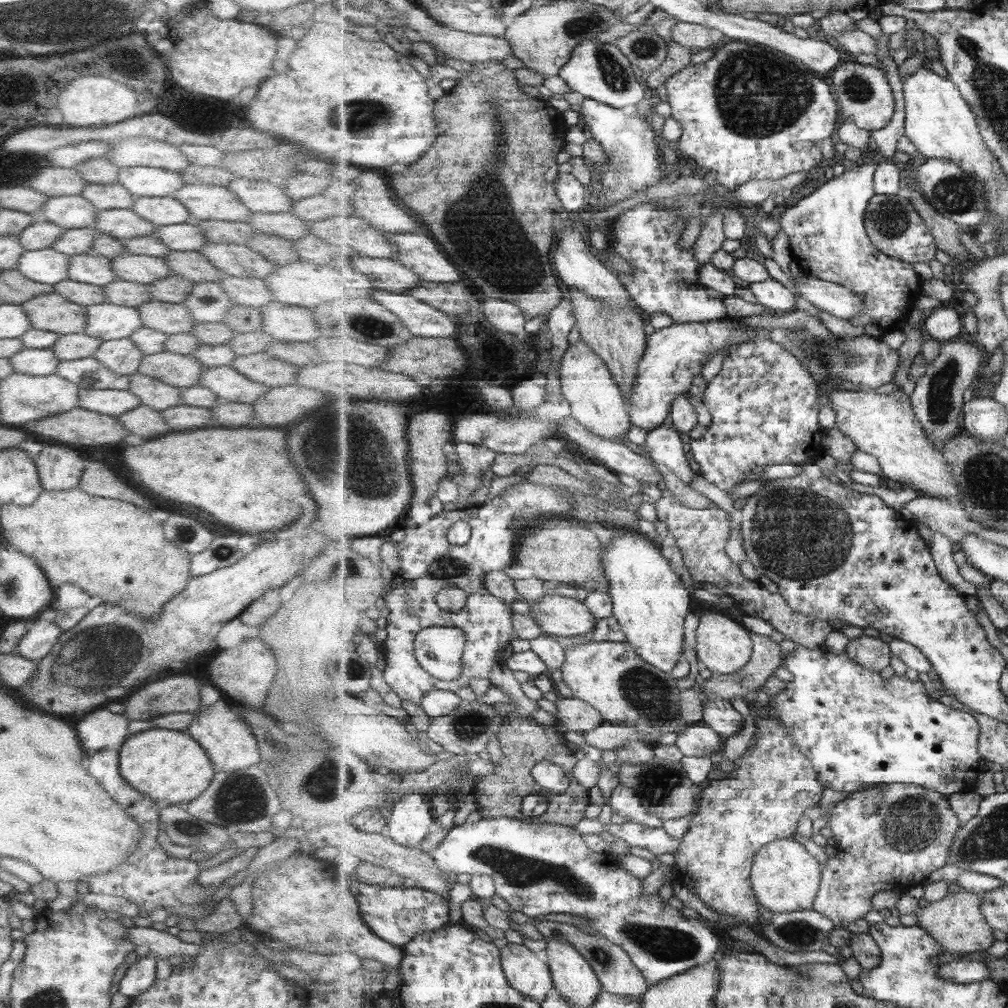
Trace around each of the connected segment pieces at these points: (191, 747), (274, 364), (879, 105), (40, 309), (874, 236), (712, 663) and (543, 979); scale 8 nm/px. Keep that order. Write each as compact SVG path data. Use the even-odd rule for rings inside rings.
M154 728L129 737L118 748L118 771L127 784L142 797L160 805L184 806L207 788L214 770L206 752L185 732Z
M263 351L245 356L235 355L229 365L247 380L267 387L293 384L293 376L299 368L281 362Z
M855 60L842 62L834 69L831 80L834 93L838 97L842 118L853 119L859 128L870 131L889 126L895 112L895 98L887 76L879 67L863 65Z
M53 292L34 296L21 302L18 307L25 313L29 326L35 330L58 336L83 332L85 307L73 304Z
M876 194L866 213L867 235L871 243L884 254L910 264L935 260L938 246L930 226L919 215L913 203L904 194Z
M705 612L699 618L699 625L695 631L696 654L700 666L705 666L713 674L733 674L751 660L753 654L753 640L751 631L734 616L719 612Z
M507 943L502 948L502 967L510 984L531 1000L542 1003L555 989L552 970L523 944Z

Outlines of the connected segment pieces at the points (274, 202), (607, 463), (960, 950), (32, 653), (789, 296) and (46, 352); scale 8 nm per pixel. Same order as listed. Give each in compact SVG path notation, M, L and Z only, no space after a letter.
M235 178L227 184L227 188L233 192L233 196L249 210L255 212L285 212L291 204L291 200L273 184L263 180L245 180Z
M572 414L564 419L560 419L560 433L563 437L571 442L578 444L585 456L590 456L591 459L597 461L605 468L621 475L630 475L637 480L645 483L657 484L663 478L657 468L651 463L651 457L648 455L633 452L631 448L625 446L624 443L618 443L612 440L607 440L594 432L591 432L586 426L583 426Z
M960 889L955 895L945 895L941 900L924 903L918 913L917 924L939 940L939 945L949 954L983 953L989 950L995 942L995 934L991 925L982 913L982 895L977 892L967 892Z
M28 622L25 634L18 640L13 654L31 662L38 662L50 652L61 633L62 630L52 622Z
M767 279L765 282L750 283L750 289L758 298L758 303L777 312L789 312L797 306L797 296L775 279Z
M23 347L8 358L12 372L27 376L53 375L59 360L50 349L30 349Z

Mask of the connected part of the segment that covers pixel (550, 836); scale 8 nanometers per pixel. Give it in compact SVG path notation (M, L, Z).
M501 817L480 821L479 823L465 822L462 825L453 826L445 839L435 849L430 852L431 856L436 860L438 867L447 874L454 872L455 874L469 874L471 877L475 875L489 875L496 882L497 895L502 897L514 910L519 910L527 916L540 918L545 914L553 914L553 912L567 912L586 918L590 922L590 926L601 933L603 938L612 940L615 944L619 944L623 950L629 953L629 956L639 967L639 970L646 976L647 982L652 987L662 980L670 979L673 976L685 974L693 968L697 968L702 964L709 964L712 960L718 958L721 950L721 938L719 933L713 932L709 928L709 924L701 923L698 919L684 916L679 910L669 907L665 904L665 900L659 898L657 894L648 894L642 892L642 880L633 876L617 859L617 855L611 852L597 853L589 849L583 840L583 834L577 828L567 825L551 824L550 821L525 821L515 817Z

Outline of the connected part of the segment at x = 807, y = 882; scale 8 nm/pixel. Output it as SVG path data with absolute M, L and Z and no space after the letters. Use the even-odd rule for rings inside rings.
M793 838L777 840L766 844L755 855L751 875L759 904L767 910L781 913L813 909L822 883L823 865L807 852L805 845Z

